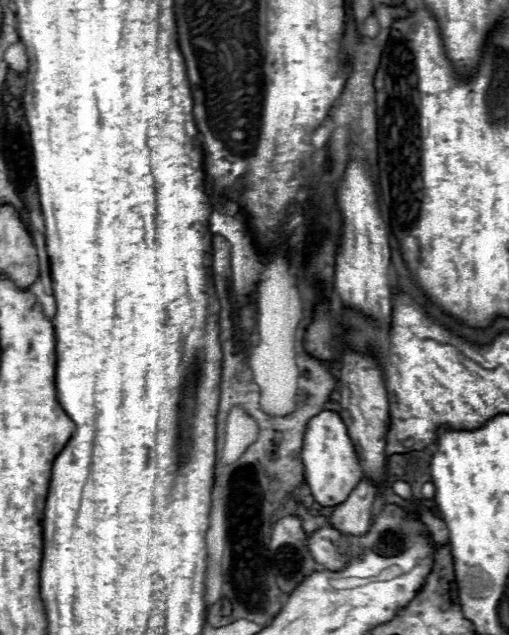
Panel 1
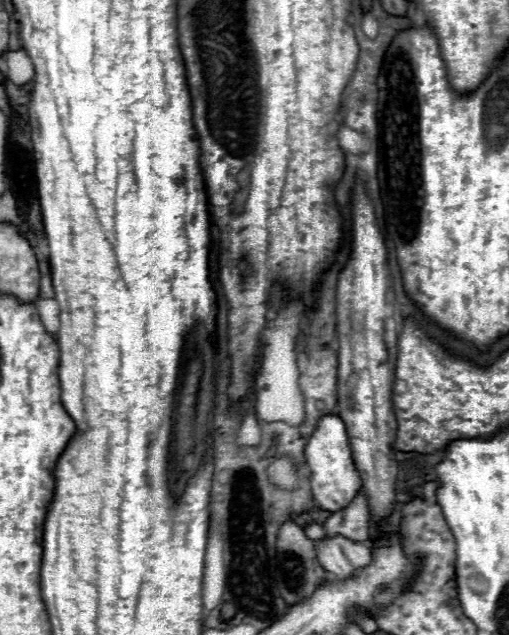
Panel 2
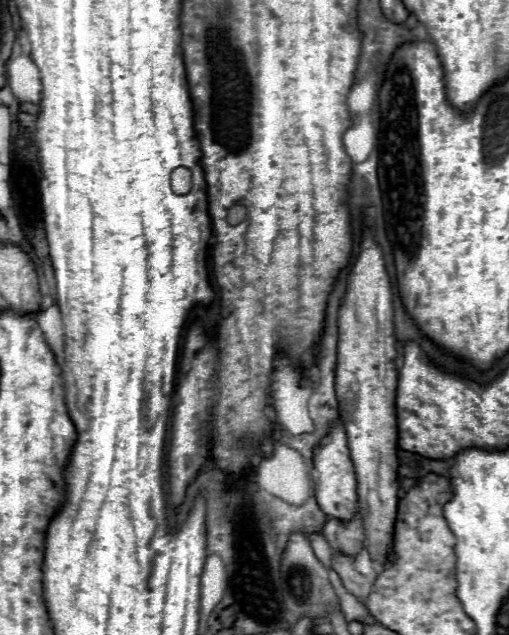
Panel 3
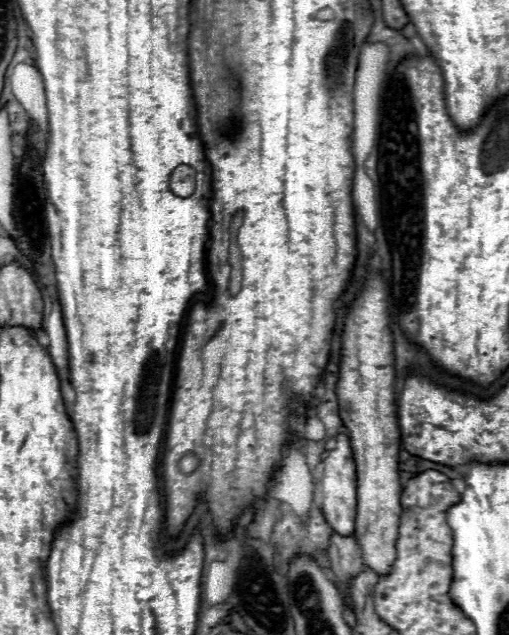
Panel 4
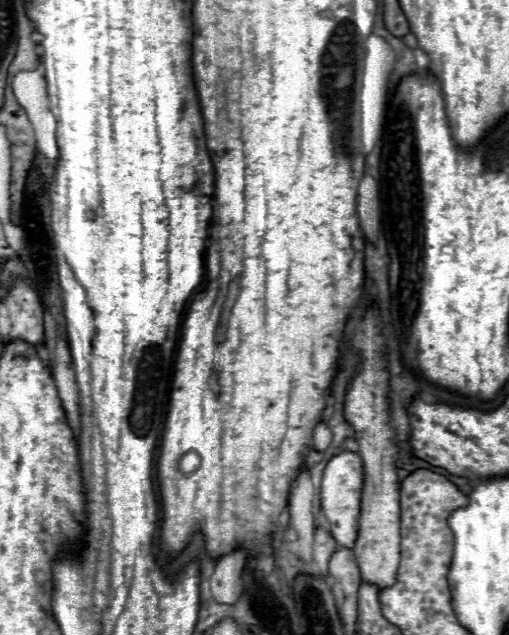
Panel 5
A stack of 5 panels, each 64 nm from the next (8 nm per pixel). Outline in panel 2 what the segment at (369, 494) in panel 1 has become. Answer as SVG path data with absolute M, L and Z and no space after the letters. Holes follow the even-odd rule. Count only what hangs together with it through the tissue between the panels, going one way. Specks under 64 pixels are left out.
M360 490L348 508L342 512L334 512L326 522L324 530L328 536L346 536L354 542L364 542L370 538L370 522L368 522L368 504L366 496Z

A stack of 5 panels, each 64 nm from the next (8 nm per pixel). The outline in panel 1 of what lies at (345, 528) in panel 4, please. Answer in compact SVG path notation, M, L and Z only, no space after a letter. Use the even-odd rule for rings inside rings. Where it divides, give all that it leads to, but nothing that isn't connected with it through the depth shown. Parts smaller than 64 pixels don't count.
M324 410L308 422L302 446L302 462L306 468L306 484L320 506L342 504L346 496L350 496L350 492L356 488L358 480L362 480L362 470L346 432L346 424L332 410Z

